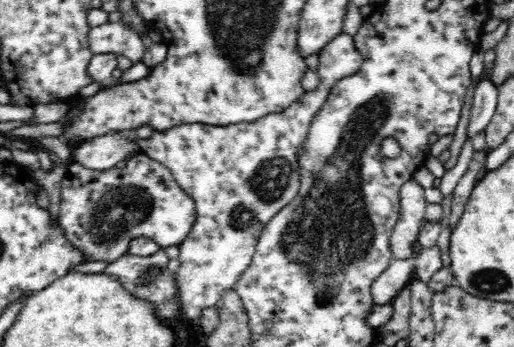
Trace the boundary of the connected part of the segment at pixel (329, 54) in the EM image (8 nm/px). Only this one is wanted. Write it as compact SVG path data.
M342 33L341 35L334 37L334 40L329 42L319 52L319 57L320 68L318 68L317 72L321 78L320 85L316 90L306 91L301 96L299 101L294 102L294 104L290 105L283 113L272 113L254 122L240 122L240 124L230 126L212 126L203 125L202 123L180 125L167 131L154 131L152 137L147 140L137 140L137 143L140 146L140 151L166 166L166 168L174 175L175 181L194 199L194 203L196 203L197 221L194 223L193 229L189 232L189 235L185 238L185 241L179 246L179 260L181 264L177 270L177 273L175 274L175 284L179 290L177 294L177 301L180 303L180 310L183 314L183 318L191 325L194 324L201 327L202 311L205 308L214 307L218 301L222 300L228 293L230 293L232 289L235 288L238 277L240 277L241 274L248 268L248 265L254 256L255 248L262 230L265 229L265 226L270 222L270 220L272 220L272 218L274 218L274 215L278 211L288 206L288 204L293 202L294 198L298 196L298 191L301 185L301 166L299 163L299 154L301 153L301 148L305 145L305 140L307 139L310 125L312 124L316 113L322 108L322 105L325 104L330 89L338 81L341 81L346 77L353 76L354 74L358 74L358 72L362 69L364 60L363 56L356 48L353 37L346 33Z

